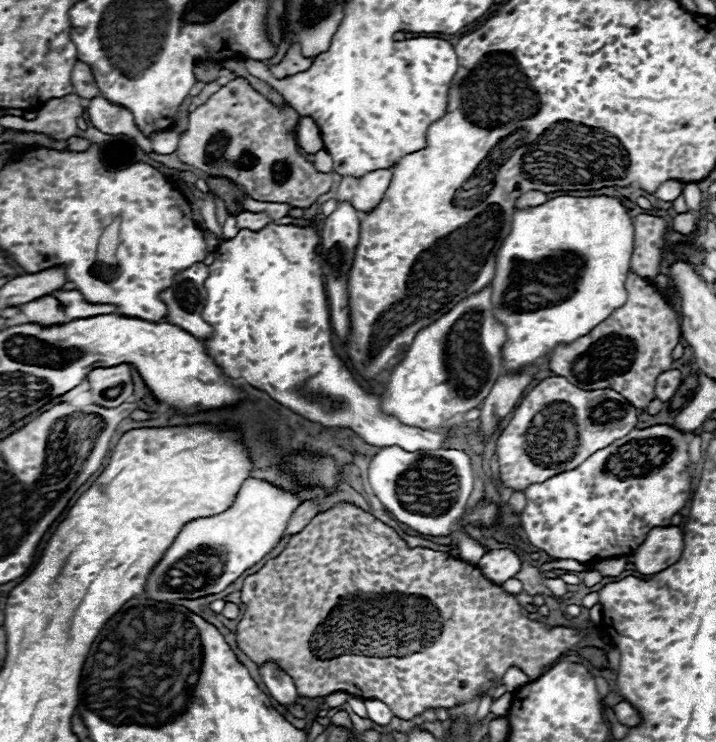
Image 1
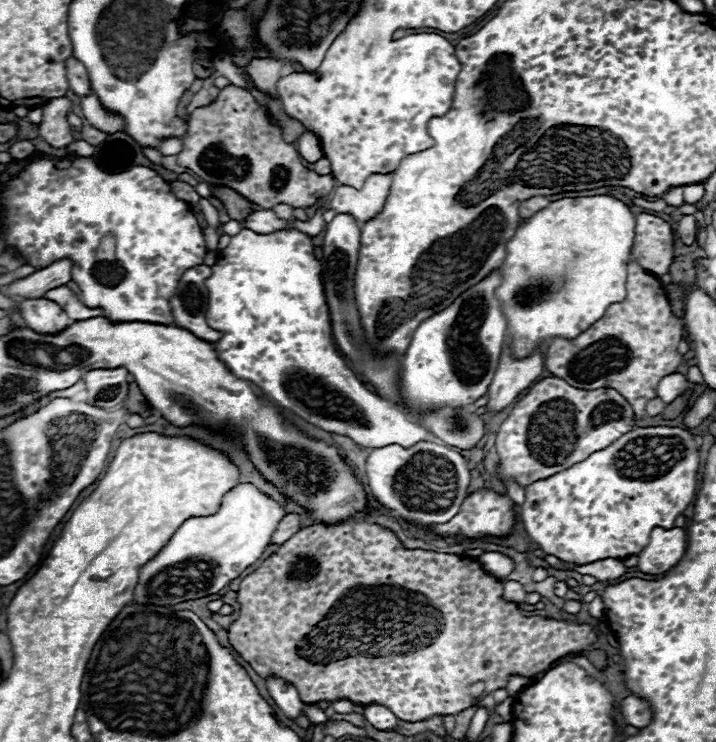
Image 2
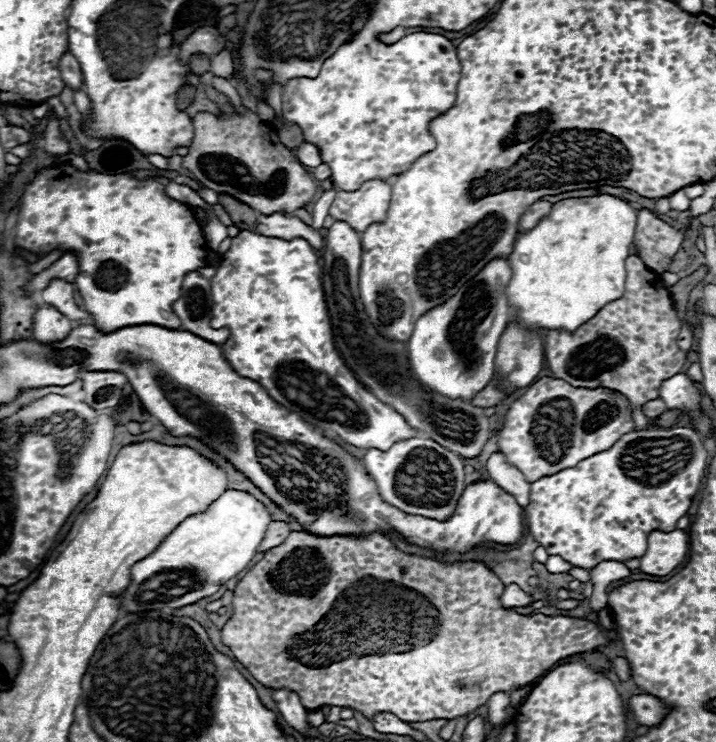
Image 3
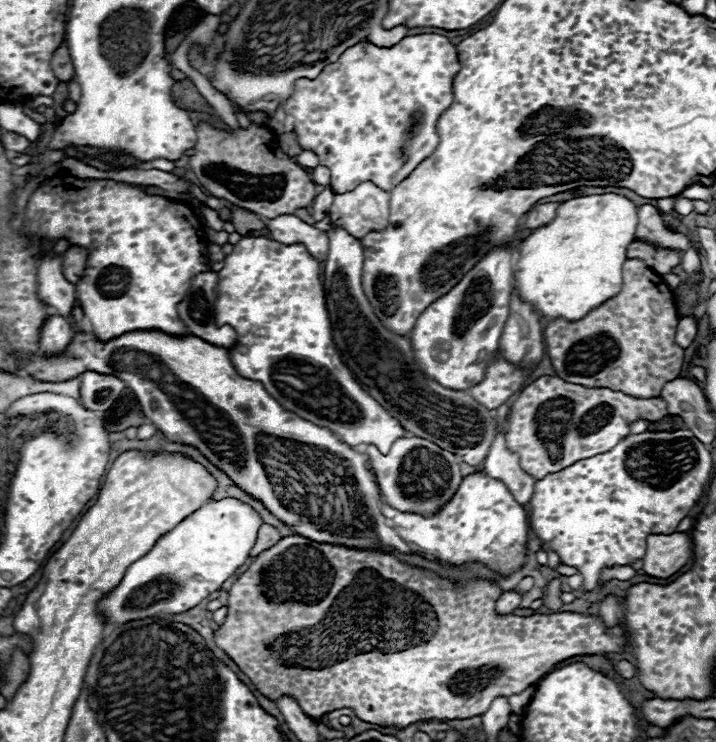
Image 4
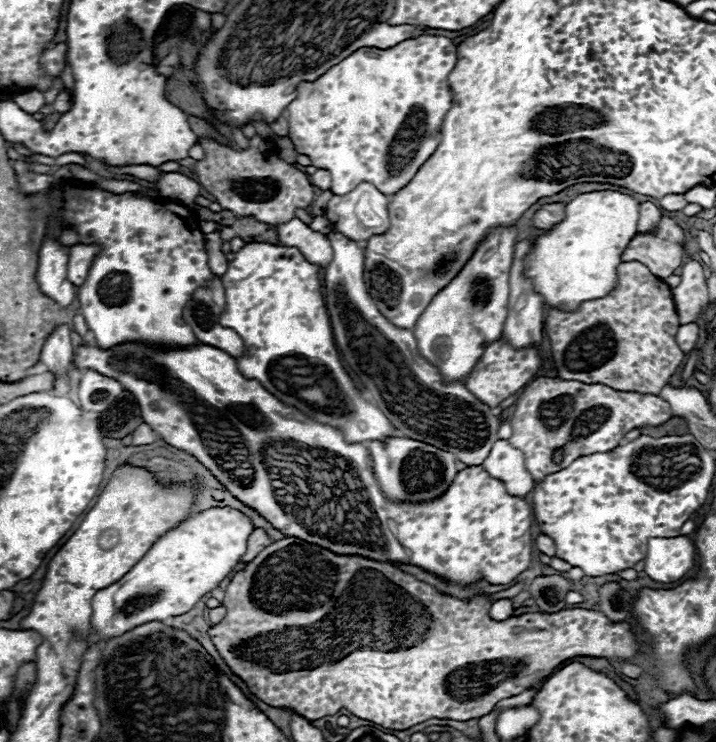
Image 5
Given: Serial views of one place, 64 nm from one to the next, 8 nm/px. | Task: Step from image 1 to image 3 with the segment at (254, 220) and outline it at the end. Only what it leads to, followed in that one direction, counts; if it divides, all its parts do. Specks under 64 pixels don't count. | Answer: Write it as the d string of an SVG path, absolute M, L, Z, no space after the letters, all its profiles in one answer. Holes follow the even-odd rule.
M260 214L256 218L256 228L254 232L264 234L264 236L274 236L274 238L286 238L292 240L294 236L302 236L310 242L310 246L314 250L322 248L322 234L314 232L310 226L306 226L302 220L298 220L296 216L284 216L284 214Z

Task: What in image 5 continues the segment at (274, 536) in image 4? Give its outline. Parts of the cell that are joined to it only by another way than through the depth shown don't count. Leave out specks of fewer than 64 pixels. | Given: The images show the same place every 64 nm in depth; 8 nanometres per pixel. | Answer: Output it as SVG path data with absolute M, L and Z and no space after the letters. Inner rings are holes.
M258 528L252 532L250 540L248 540L248 550L246 550L246 556L242 556L242 562L250 562L254 560L254 556L258 556L266 546L270 546L274 540L266 534L264 528Z

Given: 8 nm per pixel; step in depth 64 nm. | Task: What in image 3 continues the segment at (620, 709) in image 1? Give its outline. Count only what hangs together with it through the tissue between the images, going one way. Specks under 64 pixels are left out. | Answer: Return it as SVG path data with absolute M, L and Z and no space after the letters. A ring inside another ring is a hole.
M638 694L628 698L628 712L632 714L636 724L654 726L654 724L660 724L662 716L666 716L666 706L658 702L654 696Z

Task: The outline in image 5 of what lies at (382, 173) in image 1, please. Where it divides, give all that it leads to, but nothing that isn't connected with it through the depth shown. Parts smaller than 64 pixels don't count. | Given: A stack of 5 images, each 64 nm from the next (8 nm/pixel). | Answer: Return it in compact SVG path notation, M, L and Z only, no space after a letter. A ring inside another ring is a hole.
M362 182L352 192L344 194L344 196L334 194L332 200L328 202L328 208L326 208L324 216L328 220L332 220L332 228L336 232L342 232L346 238L350 238L354 242L364 242L372 234L384 234L388 230L388 226L390 226L388 204L390 204L390 196L382 194L376 186L372 186L368 182Z

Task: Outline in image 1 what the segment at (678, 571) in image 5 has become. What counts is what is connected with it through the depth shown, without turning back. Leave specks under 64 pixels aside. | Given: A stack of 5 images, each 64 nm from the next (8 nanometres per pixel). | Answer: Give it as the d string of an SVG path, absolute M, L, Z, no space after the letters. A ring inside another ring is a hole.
M678 526L654 528L634 552L634 566L640 574L658 574L680 560L684 534Z

